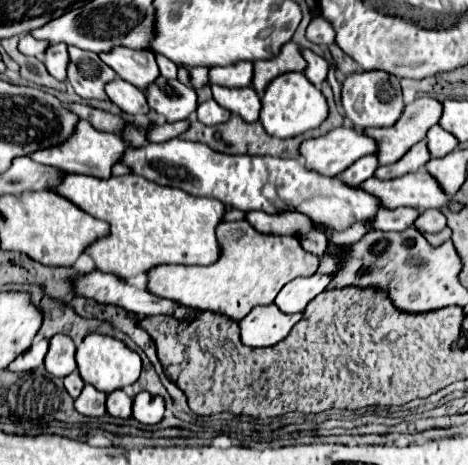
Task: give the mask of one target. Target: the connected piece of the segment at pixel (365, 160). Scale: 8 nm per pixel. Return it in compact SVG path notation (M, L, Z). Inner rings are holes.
M362 156L360 160L356 160L350 168L346 168L342 174L338 174L338 180L342 180L344 184L360 184L364 180L368 180L370 176L374 176L376 168L378 168L378 156Z

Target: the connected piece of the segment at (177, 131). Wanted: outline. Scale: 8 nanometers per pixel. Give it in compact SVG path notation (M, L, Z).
M186 120L172 122L172 124L168 124L168 122L166 124L152 124L152 126L148 126L146 140L148 142L166 142L166 140L178 138L186 128L188 128Z

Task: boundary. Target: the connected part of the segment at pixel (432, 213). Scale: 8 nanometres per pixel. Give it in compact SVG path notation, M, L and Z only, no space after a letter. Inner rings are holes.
M424 210L416 222L416 228L426 232L440 232L444 226L446 226L446 218L440 210Z

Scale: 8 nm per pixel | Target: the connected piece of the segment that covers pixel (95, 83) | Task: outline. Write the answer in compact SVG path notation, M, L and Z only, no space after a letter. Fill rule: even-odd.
M68 46L70 64L68 64L68 82L74 92L82 98L106 100L104 84L114 80L114 70L106 68L98 54Z

